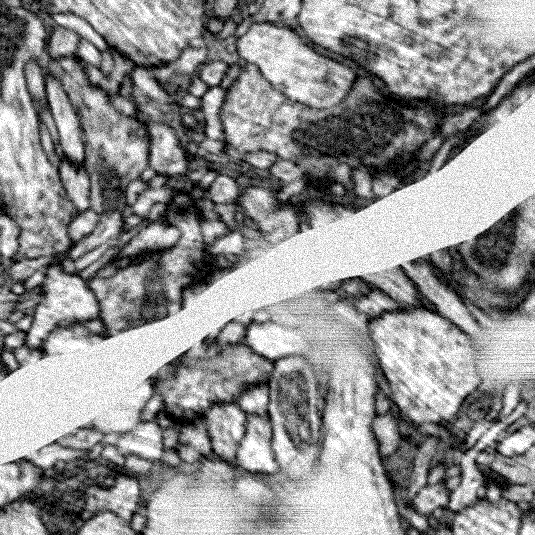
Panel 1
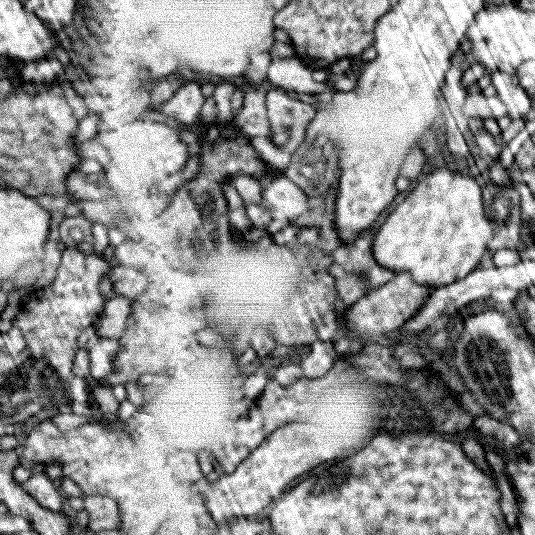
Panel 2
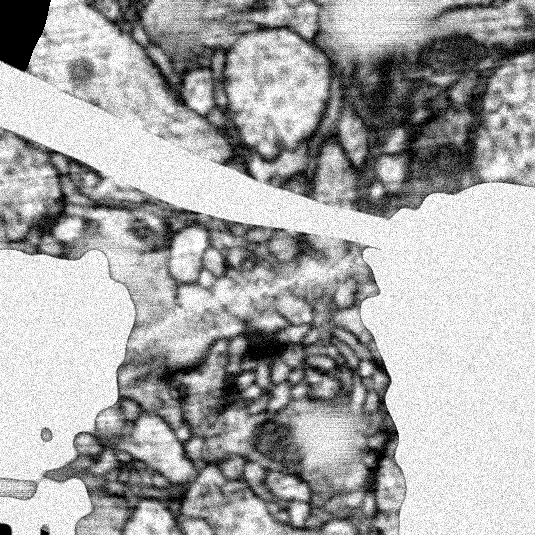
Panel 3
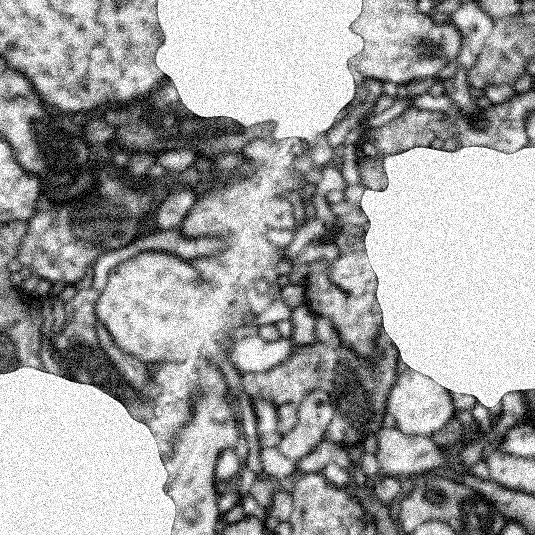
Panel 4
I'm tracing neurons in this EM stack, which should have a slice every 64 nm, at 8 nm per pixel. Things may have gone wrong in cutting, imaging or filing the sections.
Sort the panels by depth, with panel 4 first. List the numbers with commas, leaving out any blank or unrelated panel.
4, 3, 1, 2

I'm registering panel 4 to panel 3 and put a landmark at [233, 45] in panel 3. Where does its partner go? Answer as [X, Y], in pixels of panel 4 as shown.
[129, 361]

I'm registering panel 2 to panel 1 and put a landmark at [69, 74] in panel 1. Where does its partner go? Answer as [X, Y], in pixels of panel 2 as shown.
[109, 381]

